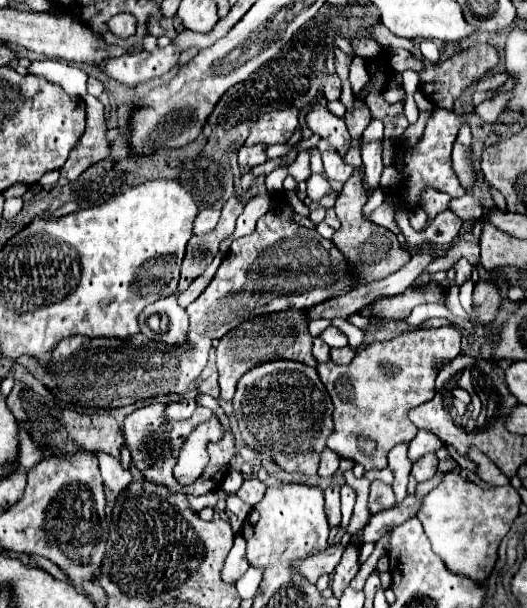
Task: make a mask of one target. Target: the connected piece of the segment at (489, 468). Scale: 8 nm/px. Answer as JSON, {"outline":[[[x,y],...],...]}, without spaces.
{"outline":[[[473,448],[473,452],[469,452],[467,458],[473,460],[473,462],[477,462],[479,478],[483,478],[485,482],[489,482],[491,486],[505,486],[505,484],[509,484],[509,478],[485,454],[481,454],[479,450]]]}

